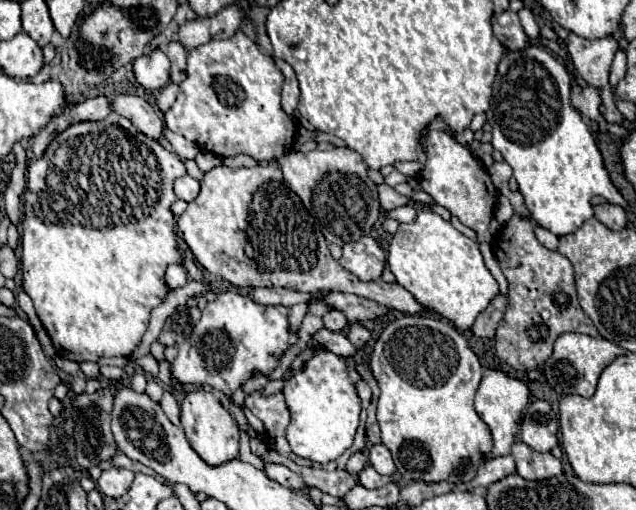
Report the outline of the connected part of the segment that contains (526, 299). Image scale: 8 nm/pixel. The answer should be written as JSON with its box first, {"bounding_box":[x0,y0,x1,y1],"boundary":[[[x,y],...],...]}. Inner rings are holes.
{"bounding_box":[489,161,597,369],"boundary":[[[505,161],[493,163],[489,167],[489,175],[497,189],[507,195],[513,203],[515,215],[509,219],[493,241],[493,253],[499,261],[499,267],[509,283],[507,295],[507,311],[503,321],[495,331],[495,351],[497,357],[509,363],[513,369],[533,369],[547,361],[553,353],[553,343],[559,335],[575,331],[597,337],[597,329],[593,321],[583,313],[577,299],[577,285],[575,285],[575,271],[567,257],[545,249],[539,245],[535,237],[535,223],[531,219],[523,219],[519,213],[527,213],[523,205],[521,193],[511,193],[507,181],[511,179],[511,167]]]}

